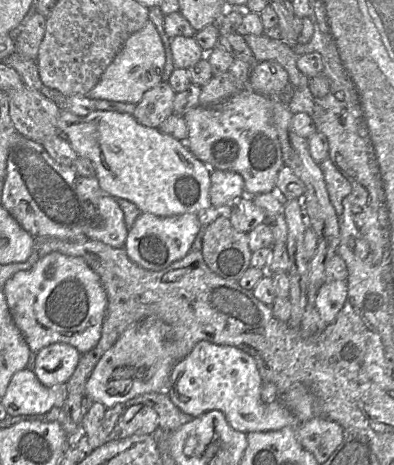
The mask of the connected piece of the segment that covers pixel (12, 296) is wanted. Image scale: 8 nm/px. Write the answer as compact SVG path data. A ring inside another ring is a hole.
M52 252L26 271L11 276L3 291L11 317L35 354L53 343L66 343L80 354L93 349L102 332L107 296L99 276L82 258Z

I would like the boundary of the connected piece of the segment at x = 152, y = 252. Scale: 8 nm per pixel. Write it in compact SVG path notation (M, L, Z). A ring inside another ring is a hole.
M140 213L127 234L124 248L128 257L148 270L162 270L185 257L203 227L203 217L192 213L174 216L156 216Z

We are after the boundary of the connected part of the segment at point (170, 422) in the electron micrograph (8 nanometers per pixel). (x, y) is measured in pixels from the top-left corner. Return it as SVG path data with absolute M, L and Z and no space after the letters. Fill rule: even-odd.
M150 392L136 396L124 403L124 410L136 404L153 408L158 416L158 426L165 430L175 430L193 419L178 409L166 392Z

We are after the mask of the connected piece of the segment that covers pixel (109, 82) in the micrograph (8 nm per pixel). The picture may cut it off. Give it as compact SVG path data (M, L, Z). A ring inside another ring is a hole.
M148 19L145 25L133 33L124 43L121 50L108 65L97 84L86 94L91 99L103 99L137 104L143 94L162 81L162 72L165 64L165 51L162 40L154 24Z

